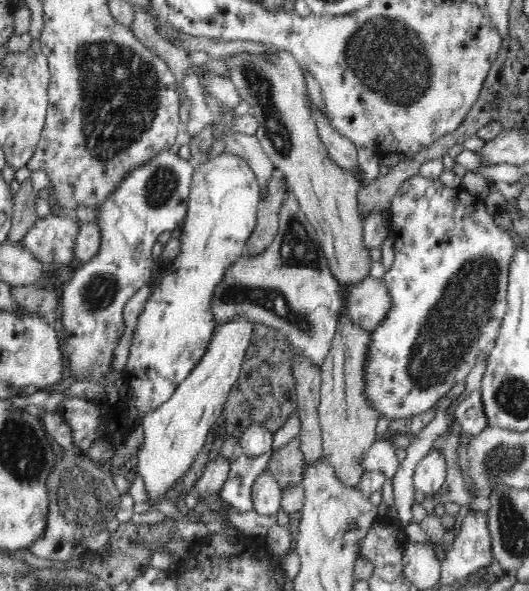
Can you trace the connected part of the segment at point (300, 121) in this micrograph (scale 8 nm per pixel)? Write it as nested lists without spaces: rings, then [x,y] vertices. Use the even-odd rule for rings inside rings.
[[[275,49],[275,54],[243,52],[223,59],[230,68],[231,82],[241,98],[250,104],[251,113],[258,120],[256,143],[263,147],[286,179],[301,210],[315,227],[335,281],[341,283],[341,287],[359,285],[370,276],[372,266],[370,250],[364,246],[364,226],[357,207],[359,181],[332,160],[320,141],[302,66],[290,52],[280,49]]]

